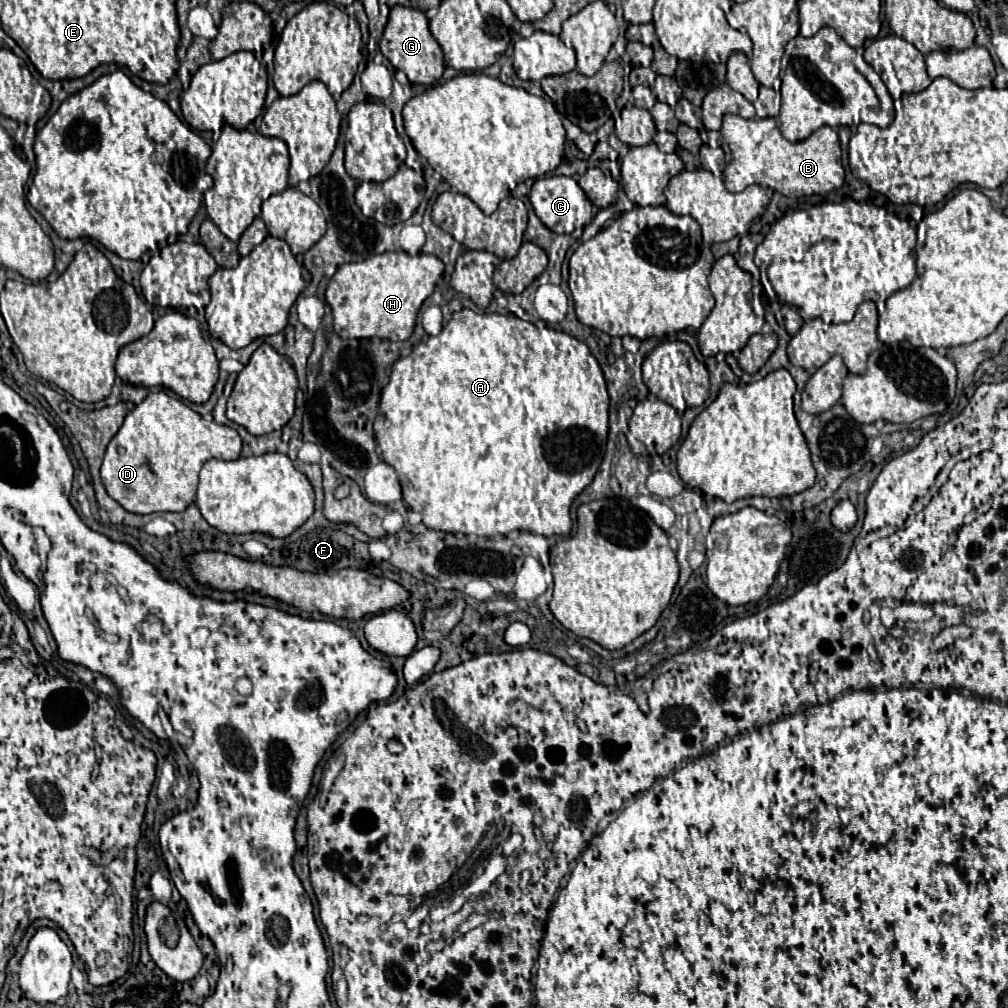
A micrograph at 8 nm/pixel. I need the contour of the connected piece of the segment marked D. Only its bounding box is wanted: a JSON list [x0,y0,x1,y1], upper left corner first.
[101,391,241,513]

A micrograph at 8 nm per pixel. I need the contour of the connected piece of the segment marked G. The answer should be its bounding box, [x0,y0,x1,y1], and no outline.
[379,5,445,85]

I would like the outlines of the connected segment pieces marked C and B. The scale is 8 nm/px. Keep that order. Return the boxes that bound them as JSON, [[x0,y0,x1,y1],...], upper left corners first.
[[529,175,593,233],[721,113,845,197]]

